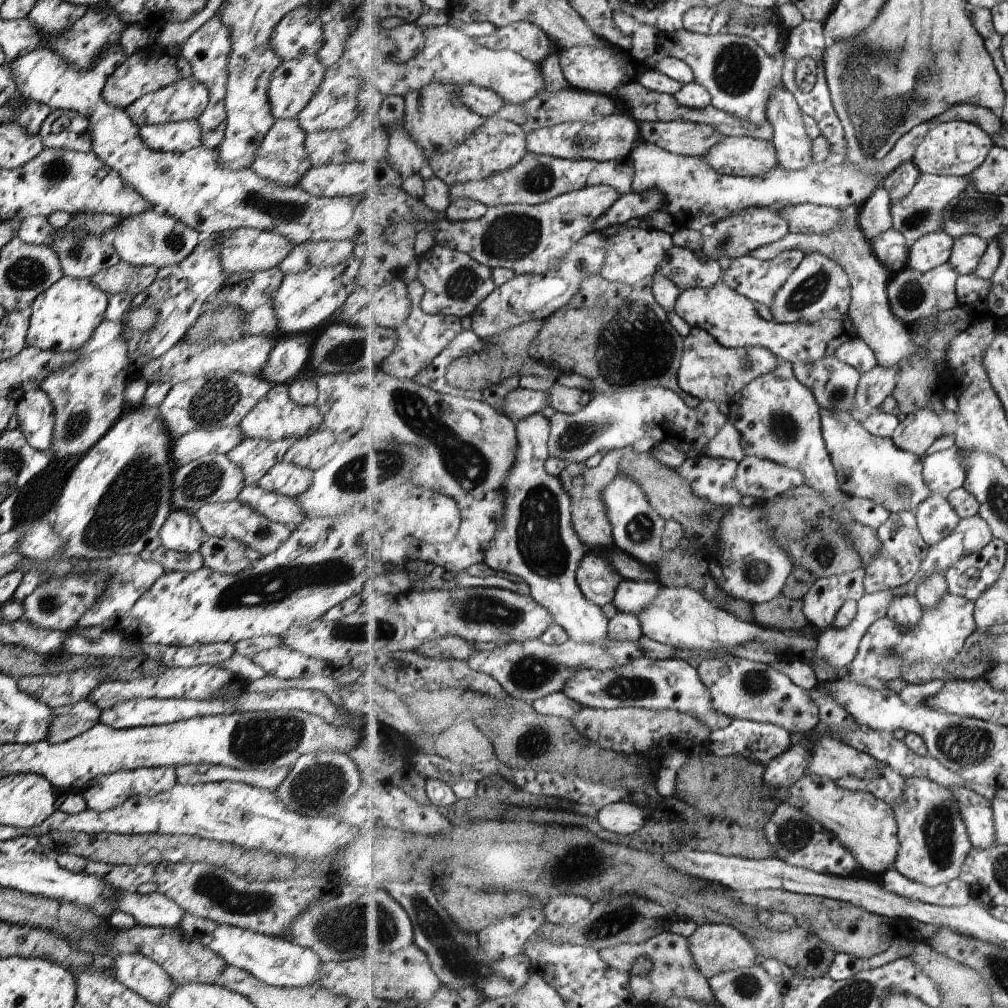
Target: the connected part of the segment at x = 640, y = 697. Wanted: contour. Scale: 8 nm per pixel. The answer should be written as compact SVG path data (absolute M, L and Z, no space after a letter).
M641 657L628 665L607 670L578 670L563 687L569 698L584 707L618 709L641 707L653 710L675 709L701 718L711 732L727 728L734 720L719 712L712 703L711 691L705 686L699 671L684 659L650 659Z

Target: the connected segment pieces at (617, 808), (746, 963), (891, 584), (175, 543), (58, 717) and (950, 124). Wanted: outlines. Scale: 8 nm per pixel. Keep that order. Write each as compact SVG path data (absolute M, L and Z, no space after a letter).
M616 802L600 809L597 820L608 831L617 834L633 834L645 826L645 812L629 802Z
M721 923L699 925L688 939L695 964L708 979L733 969L752 967L761 962L761 956L750 939L731 925Z
M901 511L890 513L889 520L877 530L879 538L883 541L884 549L881 558L873 561L866 568L865 586L867 593L878 593L893 590L907 584L920 569L931 547L925 542L918 527L915 511Z
M171 508L159 527L158 537L166 549L192 553L198 551L207 535L191 512Z
M87 700L52 708L45 740L62 743L89 730L98 723L100 710Z
M947 121L931 129L917 147L914 163L922 173L967 177L978 169L994 148L994 139L983 127L969 121Z

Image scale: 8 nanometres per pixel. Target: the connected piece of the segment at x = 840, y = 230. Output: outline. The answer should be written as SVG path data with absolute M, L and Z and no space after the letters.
M846 206L843 211L842 221L832 230L823 234L805 235L803 233L789 233L779 242L771 243L749 255L761 260L774 259L786 250L803 249L805 252L819 251L835 259L846 271L852 284L852 303L849 314L852 316L858 334L877 355L878 362L883 367L899 364L903 359L917 354L926 358L927 350L919 346L912 337L910 326L894 313L888 295L888 285L892 277L889 268L876 256L871 241L860 229L861 206Z

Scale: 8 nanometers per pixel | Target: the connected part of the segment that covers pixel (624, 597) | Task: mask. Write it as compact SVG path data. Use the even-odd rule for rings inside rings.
M624 579L616 590L614 605L621 613L636 616L644 606L655 600L660 593L658 581Z

